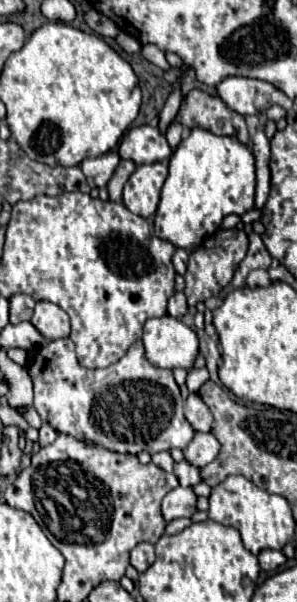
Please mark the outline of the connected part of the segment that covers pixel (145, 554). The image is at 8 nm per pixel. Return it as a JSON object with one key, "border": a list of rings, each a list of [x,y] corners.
{"border":[[[141,542],[131,552],[131,566],[135,566],[137,572],[145,572],[155,562],[155,550],[153,544]]]}

